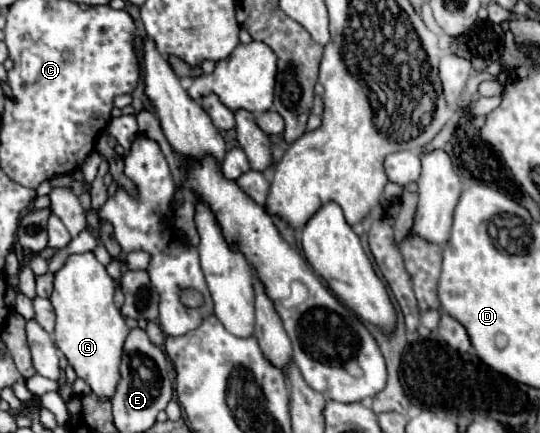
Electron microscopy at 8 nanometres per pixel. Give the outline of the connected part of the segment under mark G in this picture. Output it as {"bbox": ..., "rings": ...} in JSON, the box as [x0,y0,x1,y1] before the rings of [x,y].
{"bbox":[49,251,129,399],"rings":[[[93,251],[69,255],[65,265],[55,273],[53,293],[49,301],[53,303],[57,325],[55,325],[55,345],[69,359],[77,377],[87,381],[95,395],[101,399],[111,399],[119,381],[119,361],[123,351],[123,341],[129,333],[123,315],[113,305],[115,281],[101,265]]]}

